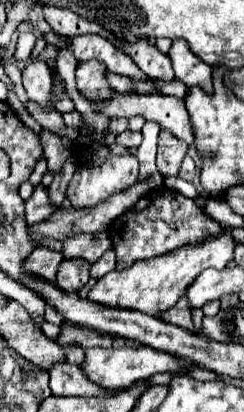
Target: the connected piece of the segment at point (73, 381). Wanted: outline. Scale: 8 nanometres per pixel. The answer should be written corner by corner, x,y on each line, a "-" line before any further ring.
57,363
49,369
51,375
51,391
53,395
107,395
109,391
97,389
97,385
89,383
85,375
81,375
77,365

